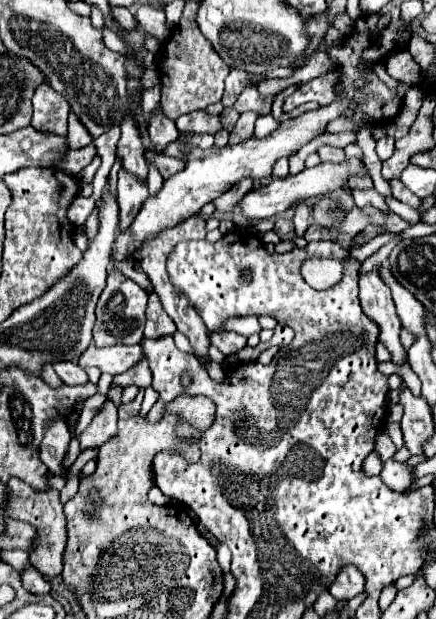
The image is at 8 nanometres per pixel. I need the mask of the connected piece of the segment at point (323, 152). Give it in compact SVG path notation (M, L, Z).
M329 144L321 146L317 150L317 154L321 156L321 160L333 160L333 162L341 162L341 158L345 158L343 148L335 148L335 146L329 146Z

